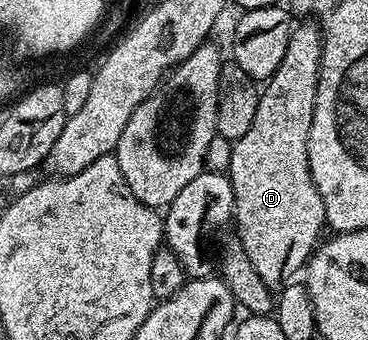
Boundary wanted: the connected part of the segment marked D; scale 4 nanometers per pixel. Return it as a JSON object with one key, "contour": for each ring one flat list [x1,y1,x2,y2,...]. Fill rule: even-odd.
{"contour":[[303,20,303,22,292,29,289,36,289,48,285,48,285,60,281,60,281,64,277,68,277,72,273,72,273,76,266,79,265,85,259,91,259,103,257,104,257,116,253,116,253,124,249,128,249,132,245,132,245,136,234,139,231,148,231,159,229,160,229,168,226,173,229,175,233,184,233,196,235,204,233,207,233,222,237,227,241,243,244,244,244,252,252,261,253,268,257,270,258,276,265,282,272,292,278,292,296,277,295,274,306,267,310,257,315,253,320,245,321,237,319,233,325,230,327,217,325,216,325,208,321,204,321,196,319,189,313,184,313,176,309,168,309,148,307,147,307,137,309,136,309,128,313,124,313,108,317,100,317,88,319,87,319,70,323,67,323,31,318,25,311,20]]}

